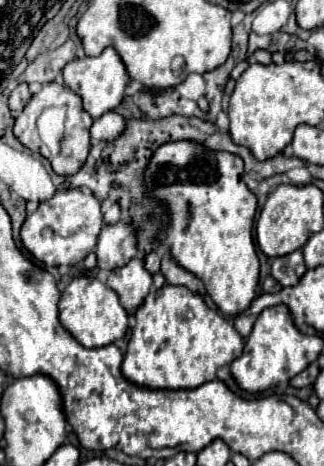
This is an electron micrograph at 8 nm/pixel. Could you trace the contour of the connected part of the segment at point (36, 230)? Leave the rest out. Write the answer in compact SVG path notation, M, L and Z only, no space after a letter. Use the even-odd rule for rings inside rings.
M81 189L57 191L49 201L43 201L21 227L23 247L43 265L77 265L87 253L95 251L97 235L103 227L103 213L99 201Z

